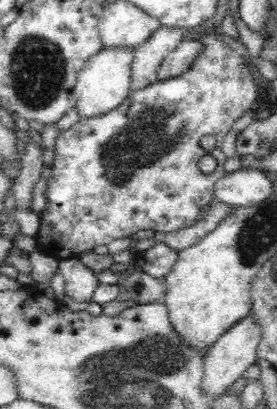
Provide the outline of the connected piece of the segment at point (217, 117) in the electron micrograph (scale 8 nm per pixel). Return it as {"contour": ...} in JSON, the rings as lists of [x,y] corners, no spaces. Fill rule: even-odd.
{"contour":[[[214,19],[212,25],[206,25],[202,29],[202,33],[198,33],[198,37],[193,40],[194,44],[198,44],[194,50],[188,65],[184,68],[182,73],[169,77],[167,80],[156,80],[145,85],[142,89],[134,91],[132,95],[124,98],[116,107],[112,107],[108,111],[101,114],[84,116],[82,115],[77,123],[74,123],[69,129],[60,131],[57,135],[54,145],[54,161],[52,161],[52,171],[48,181],[42,181],[46,184],[44,187],[44,197],[46,203],[42,207],[42,213],[36,214],[38,216],[38,231],[34,233],[34,241],[36,241],[36,250],[42,255],[58,258],[59,260],[68,259],[70,257],[78,257],[82,253],[91,251],[97,245],[106,245],[110,241],[128,237],[133,235],[140,229],[155,229],[155,231],[178,231],[185,227],[193,226],[202,216],[202,211],[209,204],[211,198],[212,184],[222,173],[224,173],[224,162],[226,156],[220,150],[225,135],[231,128],[235,119],[240,117],[240,114],[253,103],[256,98],[257,86],[252,80],[252,76],[246,66],[246,63],[240,54],[234,50],[234,47],[226,41],[226,35],[222,32],[220,19]],[[203,135],[213,135],[216,138],[216,146],[210,150],[204,150],[200,146],[200,138]],[[210,155],[216,159],[216,169],[210,173],[200,171],[198,167],[198,159]]]}

